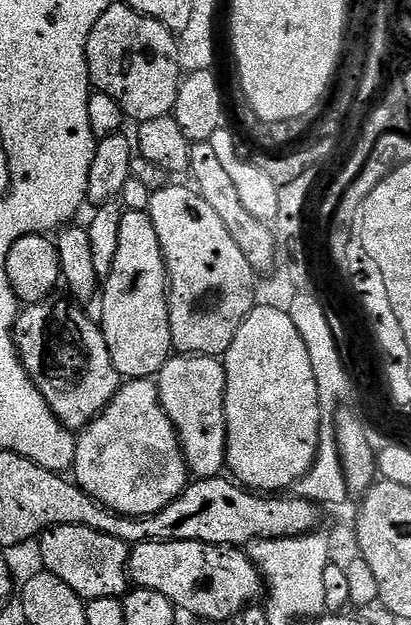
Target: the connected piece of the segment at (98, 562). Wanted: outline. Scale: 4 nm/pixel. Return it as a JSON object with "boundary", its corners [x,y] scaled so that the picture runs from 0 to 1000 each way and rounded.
{"boundary":[[[141,838],[119,845],[95,859],[97,890],[107,894],[105,907],[131,917],[170,944],[180,944],[204,962],[234,957],[299,957],[316,946],[316,923],[311,920],[314,872],[297,869],[287,861],[268,861],[268,854],[248,854],[204,838]]]}

